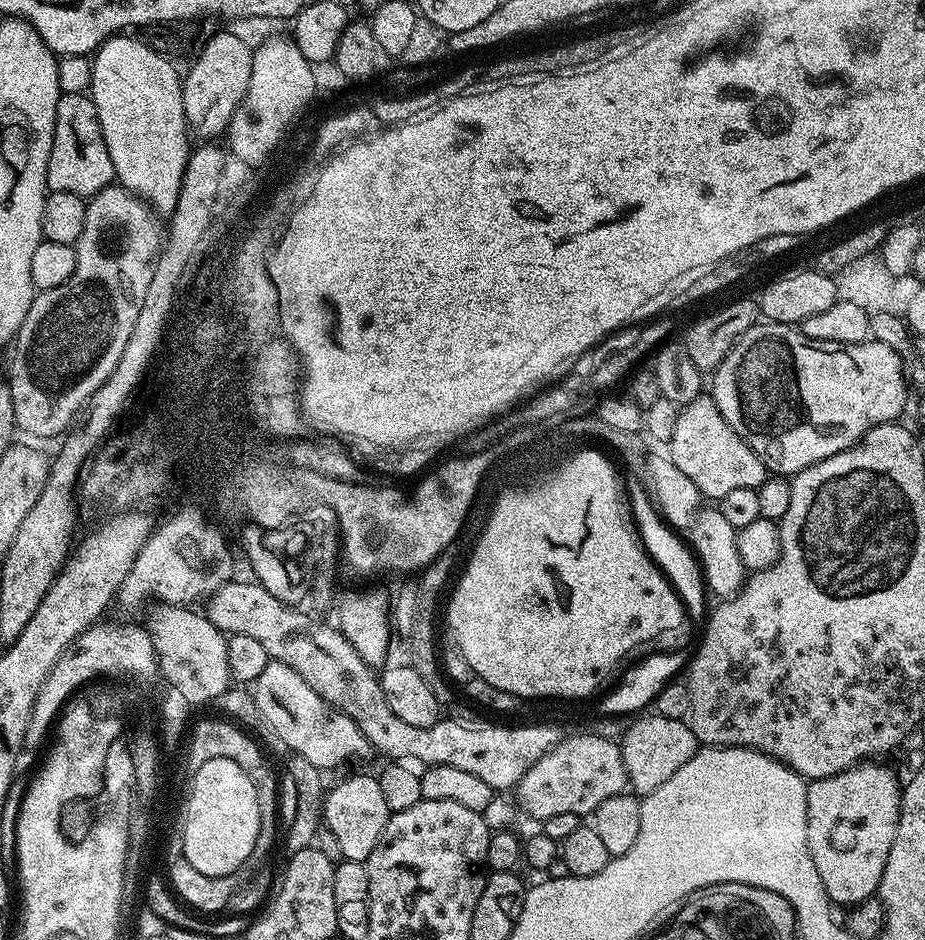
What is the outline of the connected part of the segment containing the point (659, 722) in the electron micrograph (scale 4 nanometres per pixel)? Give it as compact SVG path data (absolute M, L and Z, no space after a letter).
M648 714L637 717L636 721L620 740L620 753L626 766L631 789L640 796L652 793L667 778L684 766L700 749L700 743L687 721L680 721L670 716Z

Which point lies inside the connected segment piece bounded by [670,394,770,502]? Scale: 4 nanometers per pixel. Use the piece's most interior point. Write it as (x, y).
(706, 449)

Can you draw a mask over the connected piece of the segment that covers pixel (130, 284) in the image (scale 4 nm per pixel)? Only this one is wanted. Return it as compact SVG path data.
M123 186L103 188L87 201L86 223L82 226L82 234L76 239L74 245L76 250L74 274L70 274L70 278L66 278L66 282L62 282L62 286L54 286L54 290L36 292L33 295L30 310L26 314L22 326L16 331L15 341L10 348L10 351L12 351L12 365L8 368L6 383L9 388L10 398L13 399L15 427L21 433L24 431L29 432L32 436L57 435L56 437L59 437L77 419L78 413L87 405L95 392L104 385L106 378L110 378L110 374L114 374L114 366L118 366L118 358L122 358L122 350L126 350L126 342L130 342L130 334L134 331L134 322L138 322L138 313L142 311L142 302L146 302L146 290L150 290L150 278L154 274L156 259L160 256L162 224L159 224L156 219L158 219L157 213L149 205L145 204L140 197L133 194L133 192L129 192Z

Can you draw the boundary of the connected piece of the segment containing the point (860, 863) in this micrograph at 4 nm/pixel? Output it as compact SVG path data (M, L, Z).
M861 762L830 778L813 780L806 794L806 842L833 905L858 906L879 893L882 870L900 817L899 780L884 762Z

